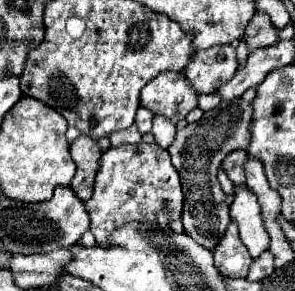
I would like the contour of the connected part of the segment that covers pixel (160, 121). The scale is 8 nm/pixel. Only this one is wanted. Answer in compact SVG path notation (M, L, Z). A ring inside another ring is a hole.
M156 115L154 117L154 125L152 125L152 133L154 133L154 139L156 143L162 147L162 149L168 149L170 143L174 141L174 135L176 135L176 125L162 117L162 115Z

